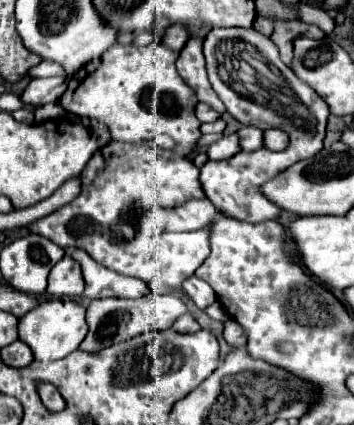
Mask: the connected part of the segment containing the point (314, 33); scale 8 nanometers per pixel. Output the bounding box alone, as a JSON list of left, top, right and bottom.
[272,20,324,66]

